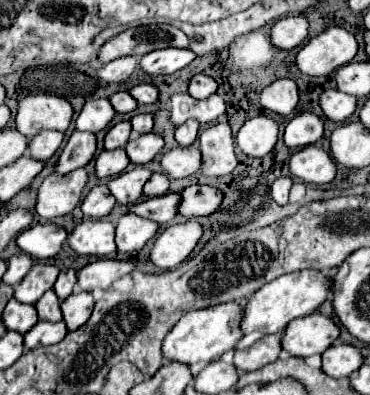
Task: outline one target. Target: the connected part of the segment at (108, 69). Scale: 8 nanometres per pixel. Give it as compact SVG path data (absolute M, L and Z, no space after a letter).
M120 57L120 59L114 59L110 63L106 63L100 71L98 71L98 77L106 83L122 83L126 81L132 71L138 67L140 63L140 57Z

